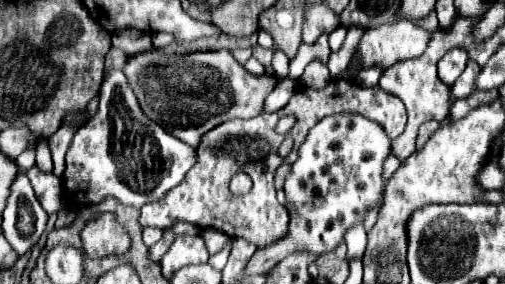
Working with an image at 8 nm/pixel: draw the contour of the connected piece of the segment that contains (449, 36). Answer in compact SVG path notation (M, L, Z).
M480 16L462 18L460 26L454 26L452 32L442 32L442 30L432 32L432 40L430 40L426 52L420 58L398 62L398 64L394 64L394 66L384 70L384 74L380 78L380 88L384 92L390 92L396 98L400 98L404 102L404 106L406 106L406 112L408 112L406 130L392 142L392 154L396 158L404 160L404 158L410 156L410 152L414 152L414 148L416 148L416 134L418 134L418 128L420 128L422 122L432 120L432 118L438 118L438 120L446 118L446 114L448 114L448 100L450 100L450 88L442 80L438 80L436 64L454 46L464 46L466 50L474 50L476 48L474 26L478 24L478 18Z

